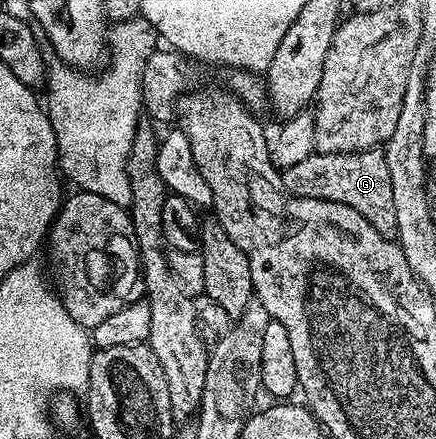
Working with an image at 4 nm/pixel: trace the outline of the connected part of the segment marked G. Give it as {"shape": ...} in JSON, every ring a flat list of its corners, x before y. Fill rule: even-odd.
{"shape":[[376,148,361,153,321,154,316,151,303,163,284,170,280,174,281,184,294,197,322,197,324,201,338,201,347,207,355,207,363,219,375,227,384,237,397,236,395,198,391,191,391,174,387,171,384,152]]}

